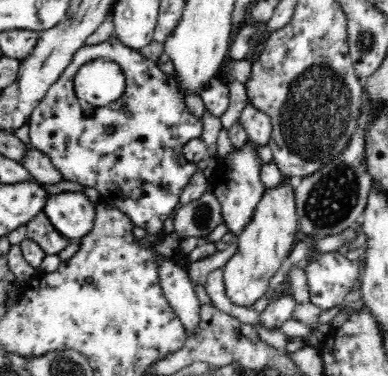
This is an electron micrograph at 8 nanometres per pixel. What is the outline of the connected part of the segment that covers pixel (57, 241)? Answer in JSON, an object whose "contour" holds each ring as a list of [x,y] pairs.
{"contour":[[[44,212],[34,216],[27,224],[27,238],[35,240],[46,254],[60,254],[72,241],[62,236]]]}

